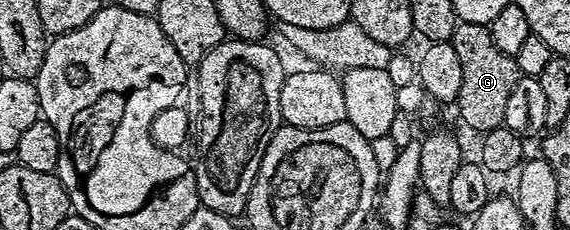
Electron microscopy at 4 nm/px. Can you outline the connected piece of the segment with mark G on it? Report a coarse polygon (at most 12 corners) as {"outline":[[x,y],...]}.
{"outline":[[459,22],[455,109],[484,134],[504,125],[522,75],[486,25]]}

